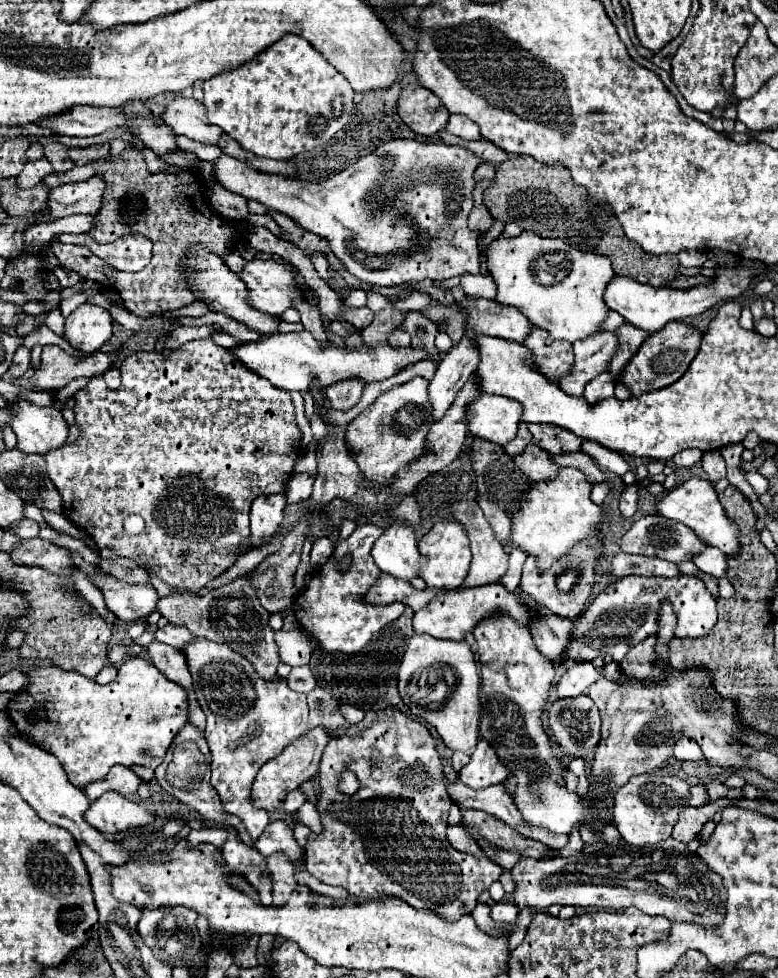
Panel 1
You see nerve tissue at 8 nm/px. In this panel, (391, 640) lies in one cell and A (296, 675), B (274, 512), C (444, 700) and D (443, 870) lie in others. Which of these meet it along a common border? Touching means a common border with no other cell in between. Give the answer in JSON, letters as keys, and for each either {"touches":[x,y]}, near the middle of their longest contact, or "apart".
{"A":{"touches":[312,674]},"B":"apart","C":{"touches":[399,666]},"D":{"touches":[377,709]}}

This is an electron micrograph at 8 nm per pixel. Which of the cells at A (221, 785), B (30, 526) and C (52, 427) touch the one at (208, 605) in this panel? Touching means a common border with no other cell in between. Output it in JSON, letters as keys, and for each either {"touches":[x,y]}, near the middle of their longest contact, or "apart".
{"A":{"touches":[238,652]},"B":"apart","C":"apart"}

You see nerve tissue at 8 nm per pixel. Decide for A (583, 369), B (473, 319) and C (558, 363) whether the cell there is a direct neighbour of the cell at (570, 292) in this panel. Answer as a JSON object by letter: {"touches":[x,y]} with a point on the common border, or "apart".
{"A":{"touches":[587,338]},"B":{"touches":[518,310]},"C":{"touches":[554,339]}}

